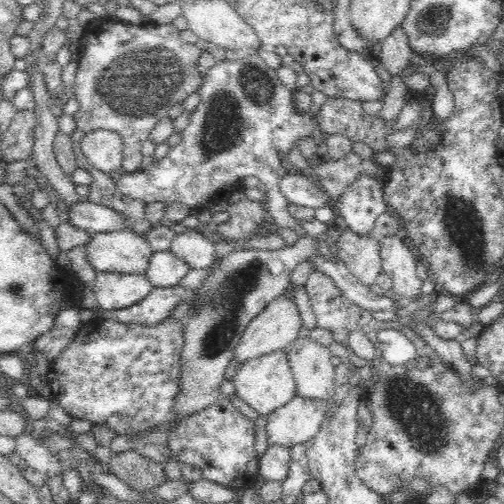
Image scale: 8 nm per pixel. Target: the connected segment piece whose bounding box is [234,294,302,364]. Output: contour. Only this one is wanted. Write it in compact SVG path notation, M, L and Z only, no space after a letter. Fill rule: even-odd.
M282 294L282 296L274 298L246 327L242 338L240 338L240 344L234 350L234 359L242 364L247 360L258 358L260 355L282 350L298 337L300 328L302 328L302 319L300 319L295 301Z

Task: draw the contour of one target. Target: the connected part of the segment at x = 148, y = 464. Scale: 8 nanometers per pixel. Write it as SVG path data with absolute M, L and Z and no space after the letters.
M132 450L113 454L107 468L110 474L117 476L138 494L146 491L152 493L167 481L160 463Z

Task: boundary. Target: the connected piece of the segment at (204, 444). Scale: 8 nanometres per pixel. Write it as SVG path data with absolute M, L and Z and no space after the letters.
M222 396L192 416L180 420L170 432L167 445L179 463L198 468L205 481L228 489L252 489L259 483L259 456L256 453L256 426Z

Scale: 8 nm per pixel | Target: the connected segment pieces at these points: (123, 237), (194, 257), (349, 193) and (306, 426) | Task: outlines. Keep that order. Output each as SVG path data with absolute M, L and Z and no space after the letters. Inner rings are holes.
M130 230L92 234L85 249L97 273L146 275L150 256L154 254L144 236Z
M179 228L169 250L191 269L210 268L215 258L214 242L208 235L198 232L196 228Z
M360 174L340 195L336 205L350 230L360 235L370 233L376 218L386 208L382 184L375 176Z
M296 395L290 402L267 416L267 444L292 448L308 442L320 430L331 402L305 400Z

